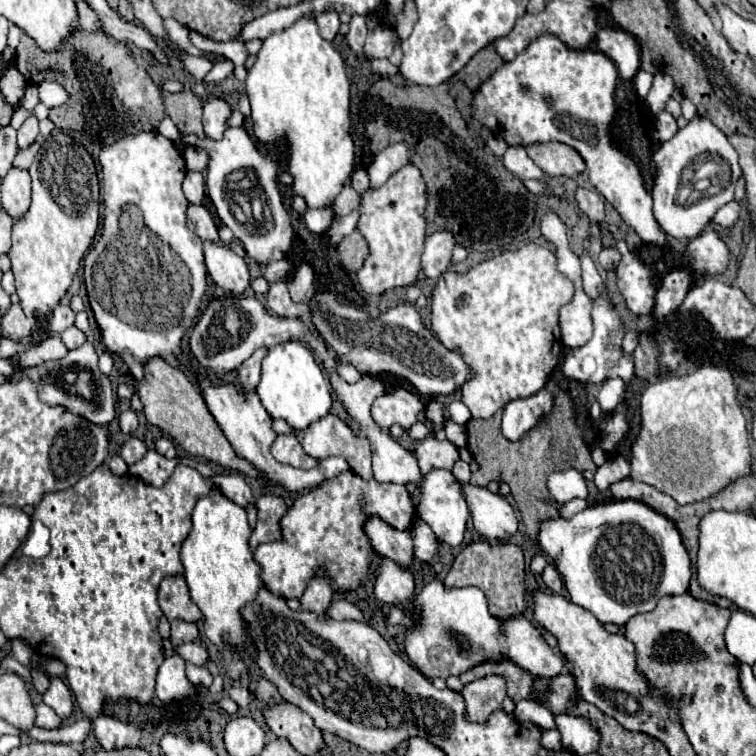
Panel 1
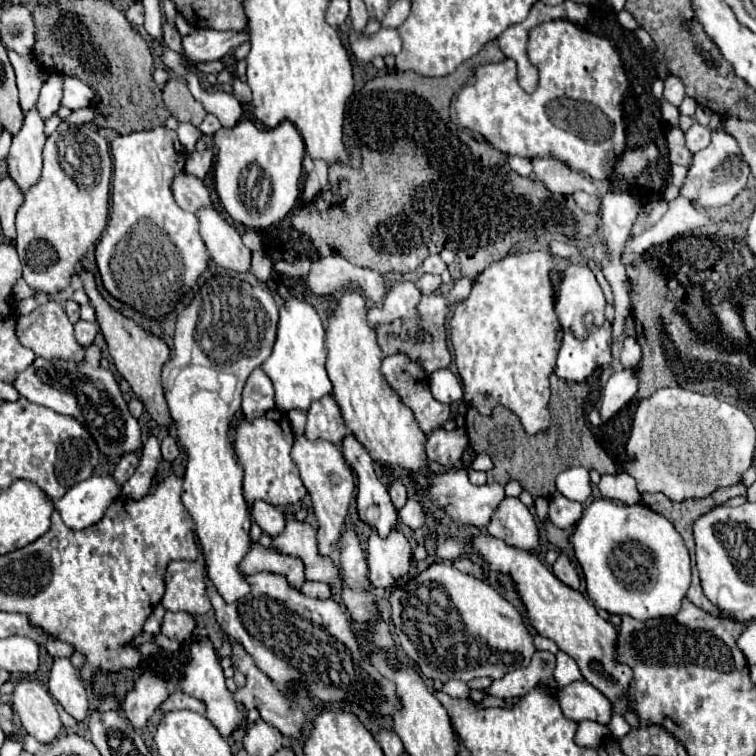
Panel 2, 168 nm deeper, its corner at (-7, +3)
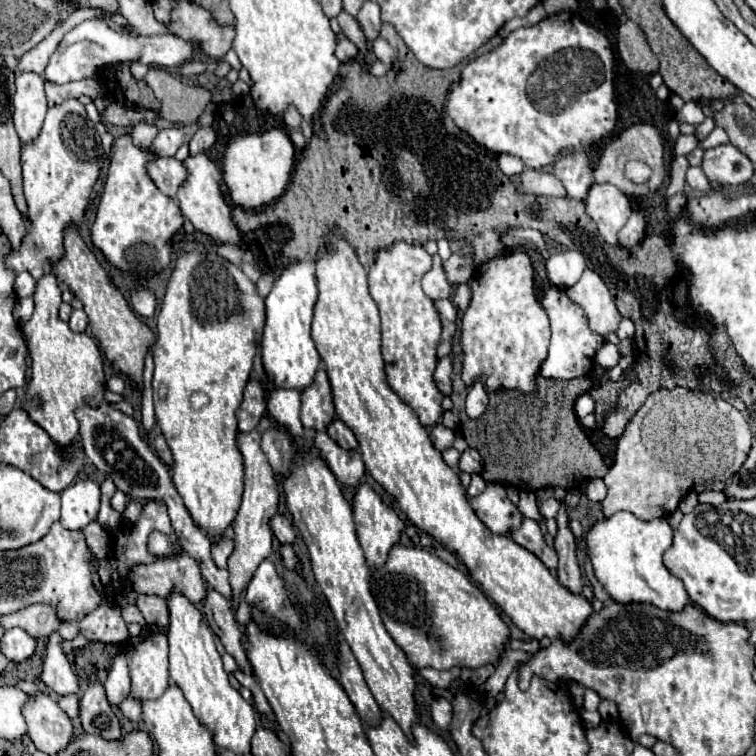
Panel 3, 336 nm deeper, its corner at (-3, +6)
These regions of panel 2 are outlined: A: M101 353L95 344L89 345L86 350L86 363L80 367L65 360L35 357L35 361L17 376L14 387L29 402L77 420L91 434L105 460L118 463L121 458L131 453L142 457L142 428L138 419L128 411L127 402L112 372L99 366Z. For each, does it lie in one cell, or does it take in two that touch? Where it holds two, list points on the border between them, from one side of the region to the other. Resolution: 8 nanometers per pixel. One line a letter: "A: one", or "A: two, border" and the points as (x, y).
A: one

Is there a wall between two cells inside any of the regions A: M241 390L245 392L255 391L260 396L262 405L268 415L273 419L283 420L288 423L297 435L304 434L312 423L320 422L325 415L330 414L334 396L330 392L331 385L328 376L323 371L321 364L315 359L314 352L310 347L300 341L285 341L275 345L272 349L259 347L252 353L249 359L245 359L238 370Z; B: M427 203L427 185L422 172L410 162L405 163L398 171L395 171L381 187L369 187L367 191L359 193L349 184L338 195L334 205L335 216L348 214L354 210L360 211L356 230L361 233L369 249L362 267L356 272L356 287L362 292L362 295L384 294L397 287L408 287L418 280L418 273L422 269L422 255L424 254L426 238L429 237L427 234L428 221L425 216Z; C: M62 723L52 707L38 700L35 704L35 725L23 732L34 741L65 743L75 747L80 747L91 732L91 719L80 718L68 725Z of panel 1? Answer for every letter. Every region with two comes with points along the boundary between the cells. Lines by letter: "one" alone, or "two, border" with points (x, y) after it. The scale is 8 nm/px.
A: two, border (269, 350), (260, 361), (260, 378), (255, 386), (255, 390)
B: one
C: two, border (35, 725), (46, 729), (57, 728), (63, 725)

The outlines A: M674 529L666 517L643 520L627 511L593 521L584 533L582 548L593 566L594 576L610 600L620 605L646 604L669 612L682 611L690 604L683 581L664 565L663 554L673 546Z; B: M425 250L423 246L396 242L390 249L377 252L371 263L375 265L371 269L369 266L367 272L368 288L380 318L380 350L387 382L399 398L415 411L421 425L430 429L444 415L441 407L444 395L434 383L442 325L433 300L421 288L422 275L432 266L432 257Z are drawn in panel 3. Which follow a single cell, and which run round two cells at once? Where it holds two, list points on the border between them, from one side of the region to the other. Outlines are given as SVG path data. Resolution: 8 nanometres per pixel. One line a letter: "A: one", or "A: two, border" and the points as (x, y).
A: one
B: one

